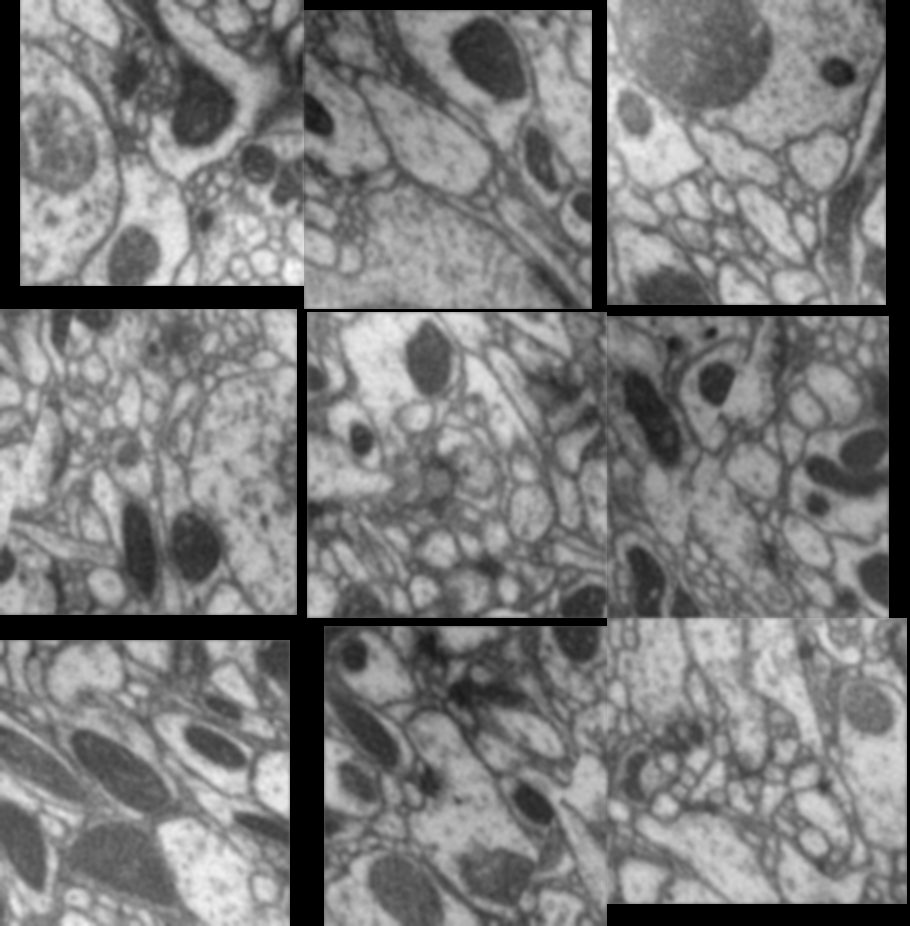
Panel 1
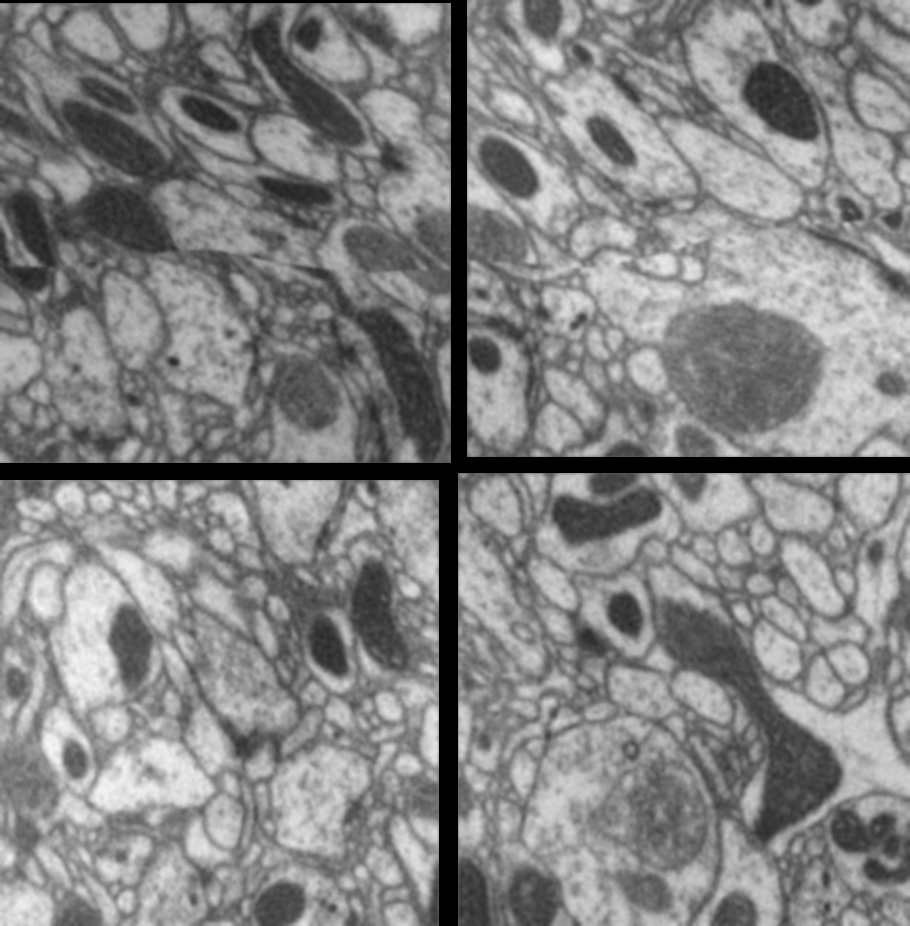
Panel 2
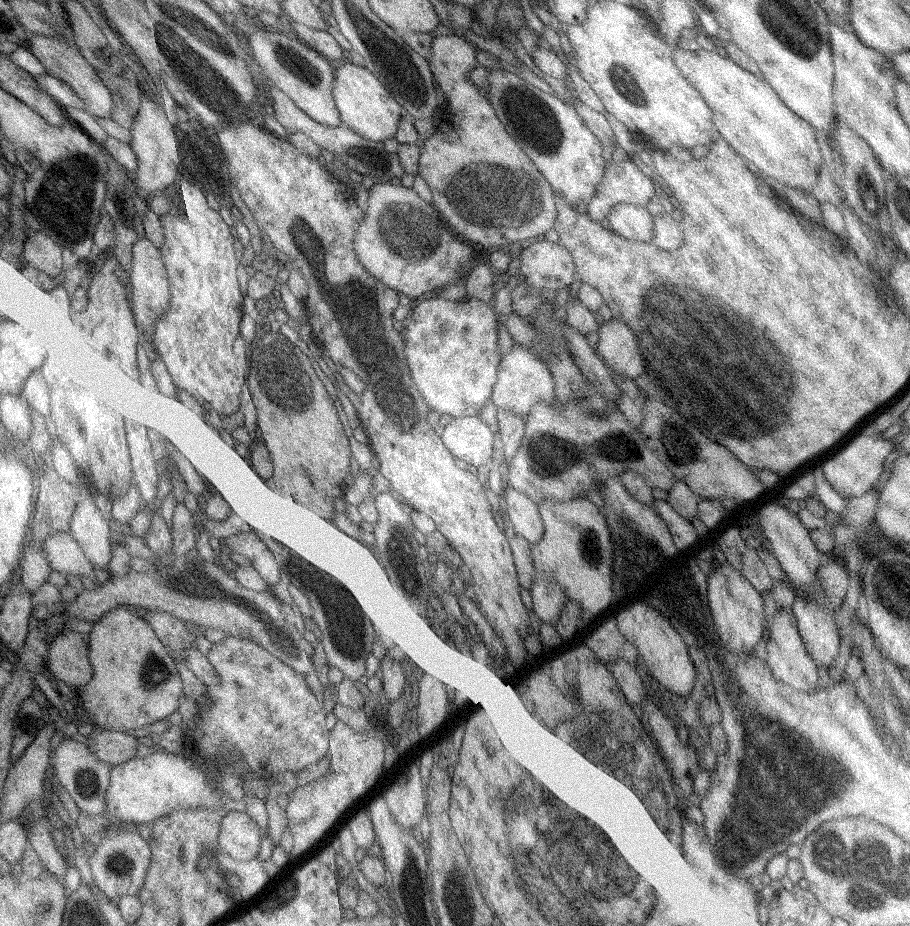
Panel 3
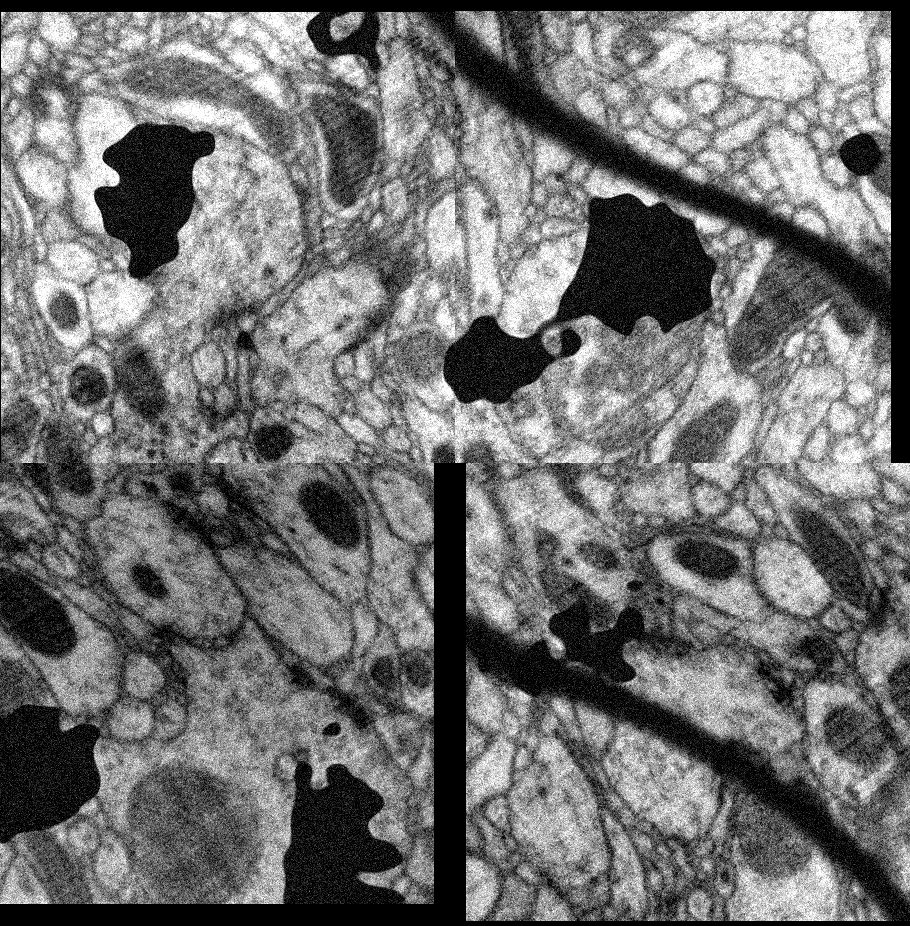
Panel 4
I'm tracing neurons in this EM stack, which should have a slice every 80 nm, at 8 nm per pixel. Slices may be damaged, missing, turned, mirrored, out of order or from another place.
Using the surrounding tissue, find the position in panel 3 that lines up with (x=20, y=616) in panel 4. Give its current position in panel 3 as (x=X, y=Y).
(x=523, y=122)

